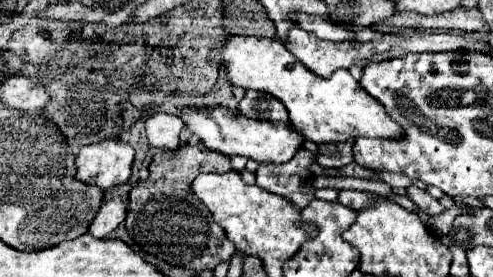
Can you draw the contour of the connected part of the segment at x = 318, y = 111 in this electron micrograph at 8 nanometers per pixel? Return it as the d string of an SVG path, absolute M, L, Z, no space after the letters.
M231 36L227 44L213 50L209 58L227 68L229 80L235 86L267 92L279 98L289 112L291 126L315 144L345 142L357 136L401 138L403 134L401 126L393 122L385 108L359 86L349 70L337 70L331 74L331 78L319 78L317 74L311 74L299 60L295 60L279 40Z

